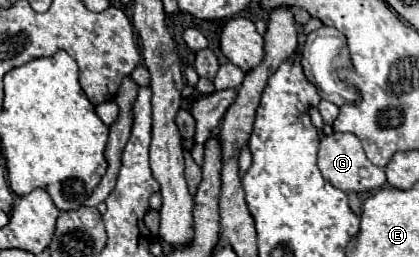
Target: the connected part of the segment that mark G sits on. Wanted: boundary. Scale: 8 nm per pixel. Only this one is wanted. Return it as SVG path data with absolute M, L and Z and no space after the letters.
M331 133L325 135L321 139L319 145L319 155L317 155L317 165L321 169L321 175L335 185L337 189L345 191L345 193L361 193L361 191L371 191L371 189L379 189L383 185L387 185L387 177L385 177L385 169L373 165L361 147L361 141L353 135L353 133Z

